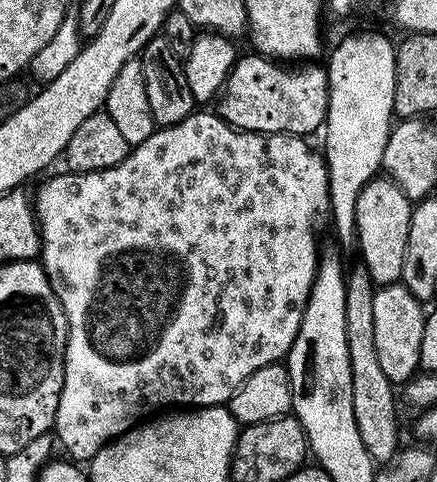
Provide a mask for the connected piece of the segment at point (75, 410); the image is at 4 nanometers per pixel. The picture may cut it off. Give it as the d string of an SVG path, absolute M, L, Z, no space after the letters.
M196 110L186 116L181 122L156 127L155 133L145 142L134 145L125 159L117 162L117 166L106 168L100 172L72 172L64 171L64 176L55 176L47 180L39 188L39 193L34 193L33 203L35 206L35 218L39 221L39 243L41 245L41 263L49 282L53 286L53 294L61 302L67 319L67 345L65 346L65 378L61 386L61 402L57 402L57 414L55 415L54 437L58 447L64 448L66 455L75 462L89 462L106 444L123 436L136 424L146 421L152 414L160 410L167 410L170 404L175 406L194 406L195 408L214 408L223 406L231 399L231 395L238 390L241 382L253 374L253 370L261 370L261 366L278 364L286 357L287 352L293 346L293 338L297 338L297 330L301 330L301 318L305 314L305 306L309 302L311 287L315 281L315 270L319 267L320 249L315 249L315 220L328 215L331 211L330 204L330 180L327 177L327 164L324 157L317 151L311 152L307 145L308 141L301 136L286 136L284 132L277 134L265 134L264 132L242 132L232 124L226 124L222 118L211 110Z

